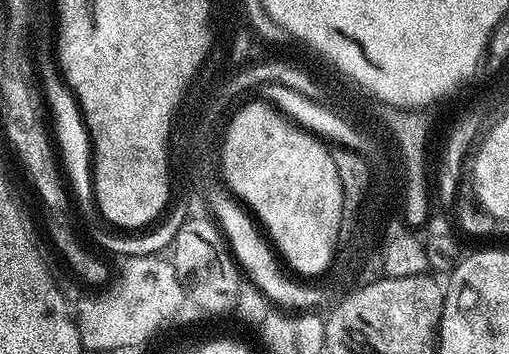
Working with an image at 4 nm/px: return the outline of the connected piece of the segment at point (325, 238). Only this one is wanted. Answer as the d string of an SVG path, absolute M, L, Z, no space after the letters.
M262 106L248 107L233 124L231 135L226 136L225 160L222 163L222 176L227 187L247 205L253 217L256 215L261 220L264 232L272 229L268 238L275 249L284 248L292 264L305 272L319 272L327 264L340 207L332 152L324 155L324 148L312 142L312 135L312 132L296 127L279 112Z

